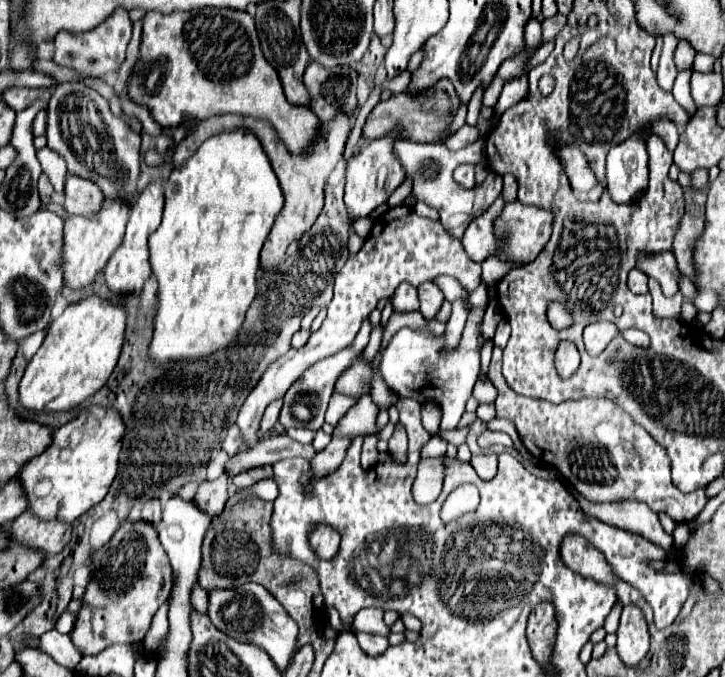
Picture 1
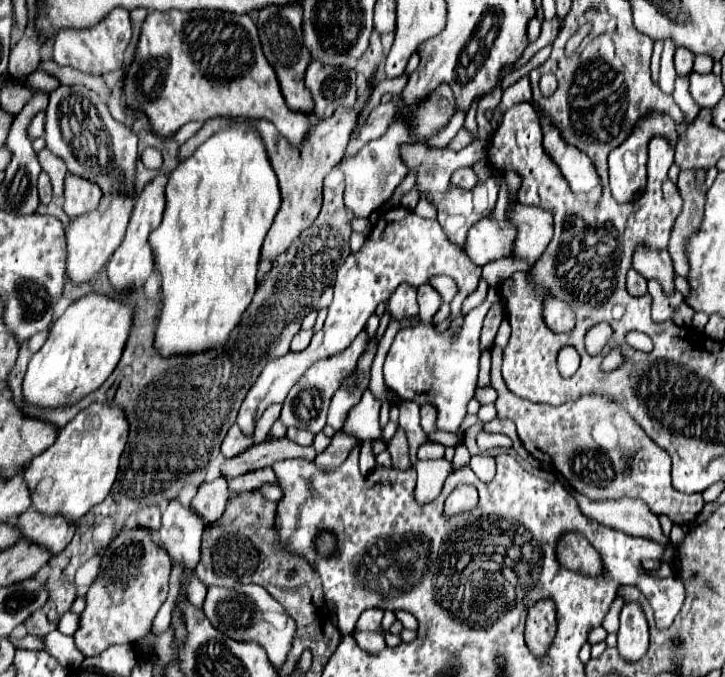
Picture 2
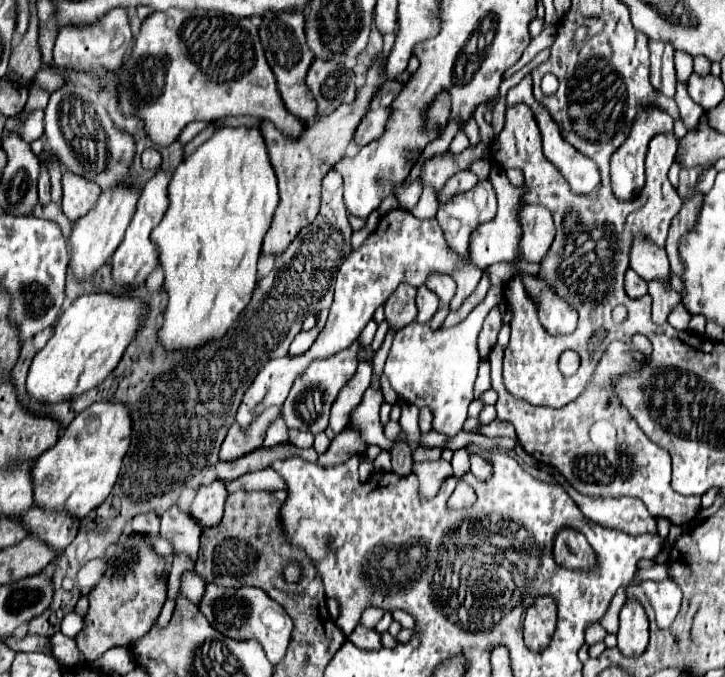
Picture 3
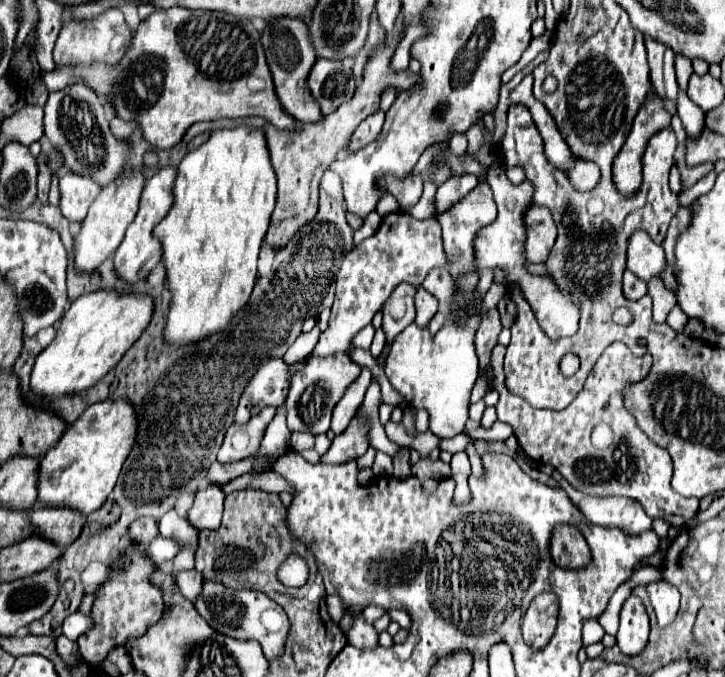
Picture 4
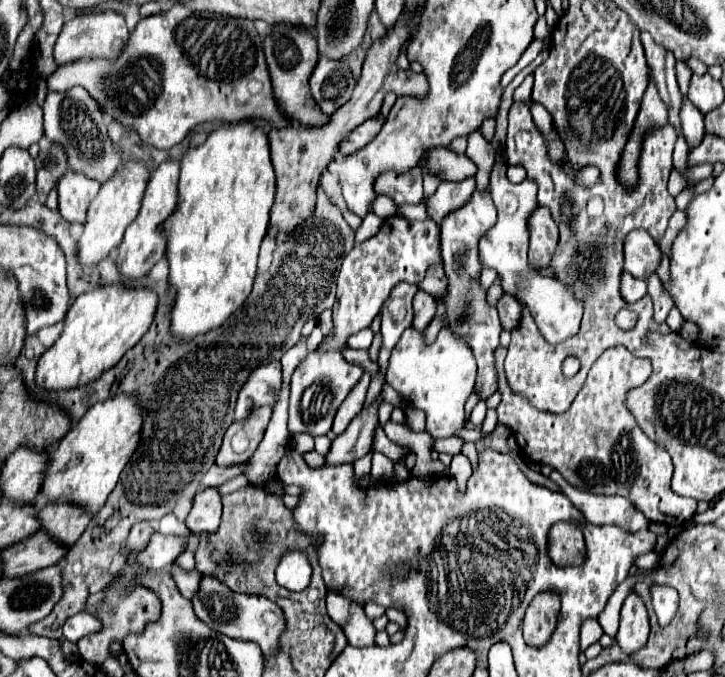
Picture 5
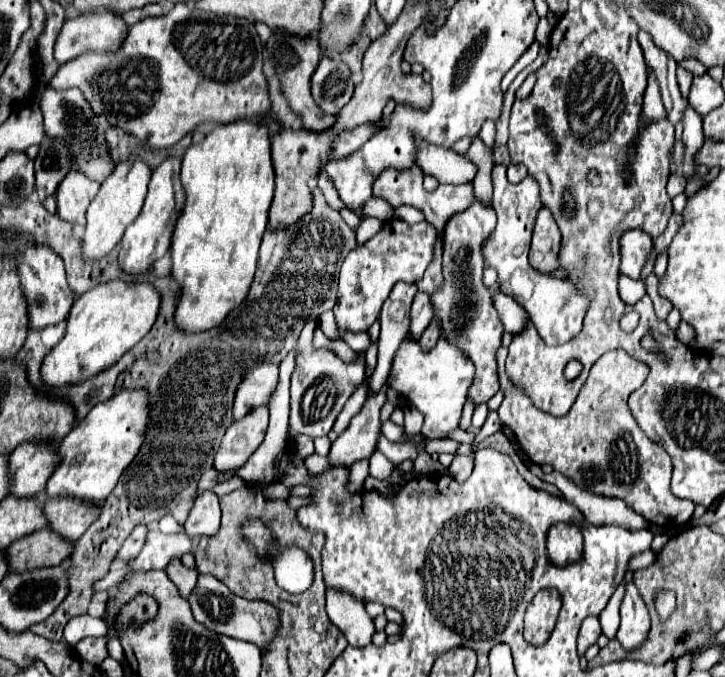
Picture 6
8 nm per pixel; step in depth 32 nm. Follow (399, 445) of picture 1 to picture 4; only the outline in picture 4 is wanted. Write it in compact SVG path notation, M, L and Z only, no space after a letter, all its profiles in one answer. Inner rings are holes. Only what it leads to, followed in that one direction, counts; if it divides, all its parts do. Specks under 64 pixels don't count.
M400 446L398 452L392 456L392 464L394 464L394 476L396 478L410 476L410 448Z

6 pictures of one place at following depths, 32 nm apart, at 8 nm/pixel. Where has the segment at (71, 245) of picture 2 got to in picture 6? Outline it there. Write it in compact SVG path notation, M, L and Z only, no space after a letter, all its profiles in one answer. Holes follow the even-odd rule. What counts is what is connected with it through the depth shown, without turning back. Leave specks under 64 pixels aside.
M130 156L128 160L116 164L116 172L112 172L112 176L108 176L108 180L104 180L104 184L100 186L100 192L88 206L88 214L86 214L88 224L86 224L86 232L82 236L84 260L94 262L94 260L100 260L102 256L108 256L112 252L112 248L122 240L126 226L140 214L150 176L152 176L150 168L138 156Z

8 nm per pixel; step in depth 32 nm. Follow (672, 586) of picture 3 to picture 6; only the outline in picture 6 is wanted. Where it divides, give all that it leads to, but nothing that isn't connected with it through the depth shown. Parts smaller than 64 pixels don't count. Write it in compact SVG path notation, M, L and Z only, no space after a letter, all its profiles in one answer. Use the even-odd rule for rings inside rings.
M658 590L654 600L656 600L654 606L656 606L660 620L666 622L672 616L672 612L676 610L676 594L672 590Z

